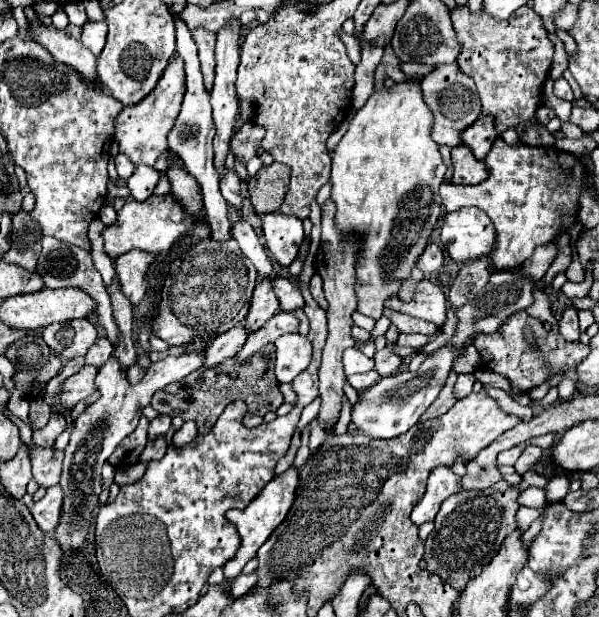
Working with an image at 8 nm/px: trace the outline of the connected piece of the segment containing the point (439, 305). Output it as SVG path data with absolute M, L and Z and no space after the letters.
M423 279L417 283L415 295L411 301L401 301L399 297L389 297L387 307L397 309L401 313L421 317L427 321L433 321L435 325L443 327L445 323L445 295L443 289L429 279Z

